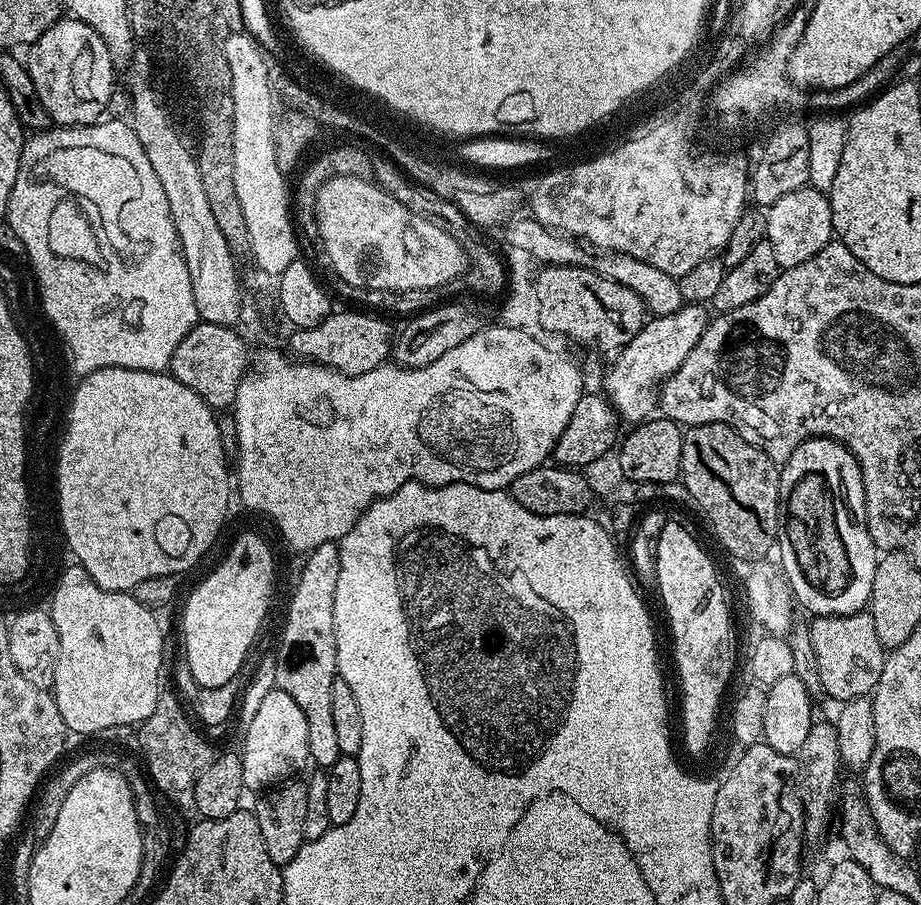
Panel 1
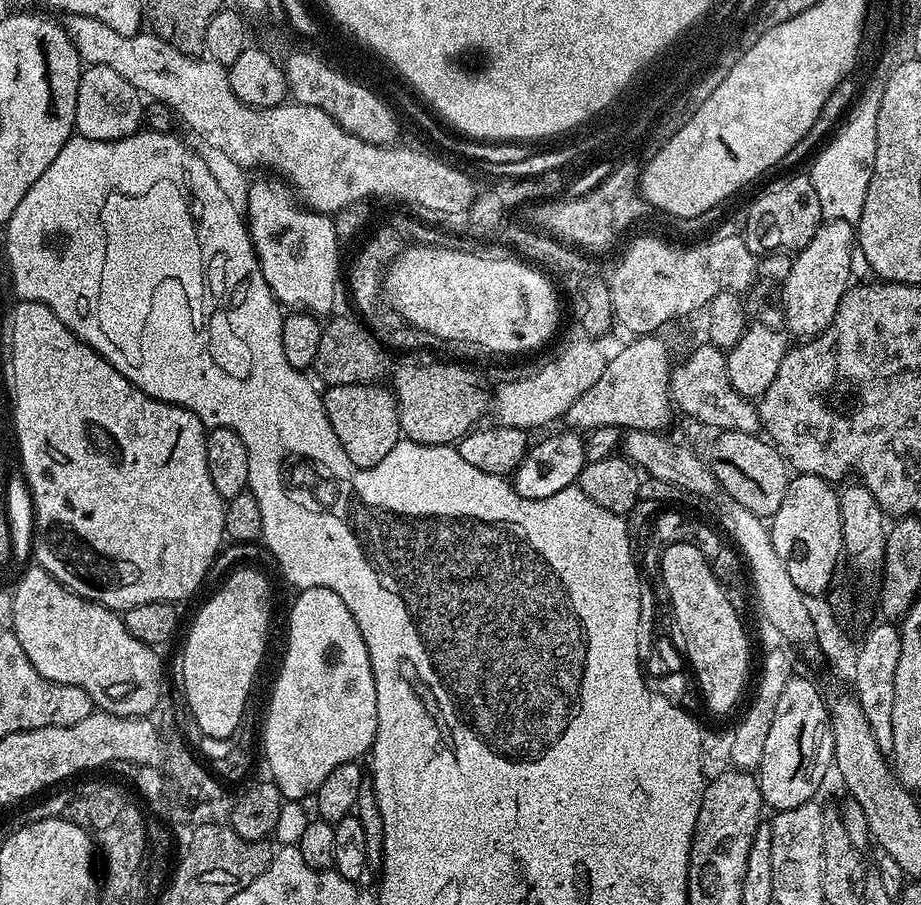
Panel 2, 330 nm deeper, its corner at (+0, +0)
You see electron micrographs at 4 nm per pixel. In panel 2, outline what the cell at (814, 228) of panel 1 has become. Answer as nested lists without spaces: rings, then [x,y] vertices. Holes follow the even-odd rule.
[[[829,220],[821,223],[808,245],[795,253],[789,276],[782,285],[784,322],[793,337],[811,338],[828,329],[836,316],[842,294],[853,279],[852,252],[854,256],[853,225]]]

